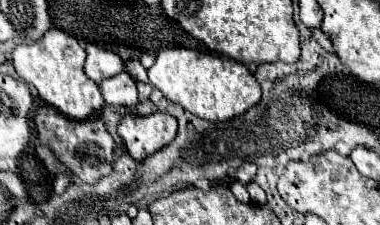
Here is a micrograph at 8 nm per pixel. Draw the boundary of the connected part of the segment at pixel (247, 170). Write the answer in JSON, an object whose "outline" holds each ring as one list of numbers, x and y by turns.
{"outline":[[244,162,244,164,236,170,236,176,238,176,238,180,240,180,242,184,250,184,250,182,254,180,254,176,256,176,256,170,258,170,258,166,256,166,254,162]]}

